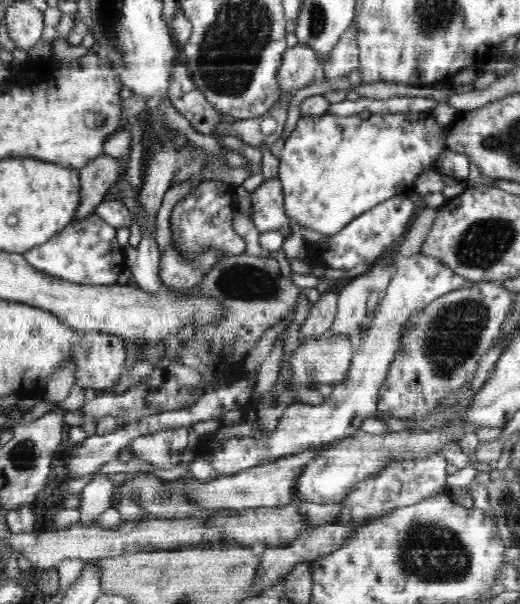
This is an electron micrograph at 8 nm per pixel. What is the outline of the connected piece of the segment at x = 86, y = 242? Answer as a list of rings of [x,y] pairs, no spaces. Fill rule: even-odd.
[[[95,212],[88,217],[73,220],[59,234],[22,255],[33,268],[64,281],[80,285],[114,285],[127,266],[126,251],[119,244],[116,234],[116,228]]]

